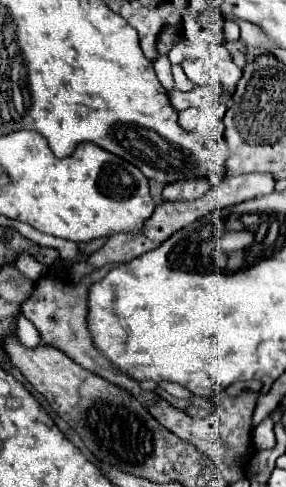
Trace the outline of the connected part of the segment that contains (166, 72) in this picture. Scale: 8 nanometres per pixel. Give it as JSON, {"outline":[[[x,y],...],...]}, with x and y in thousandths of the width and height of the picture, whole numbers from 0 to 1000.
{"outline":[[[552,115],[552,123],[538,127],[538,144],[552,152],[552,164],[559,172],[580,181],[580,185],[601,185],[608,181],[608,160],[601,160],[601,127],[587,123],[587,115]]]}

